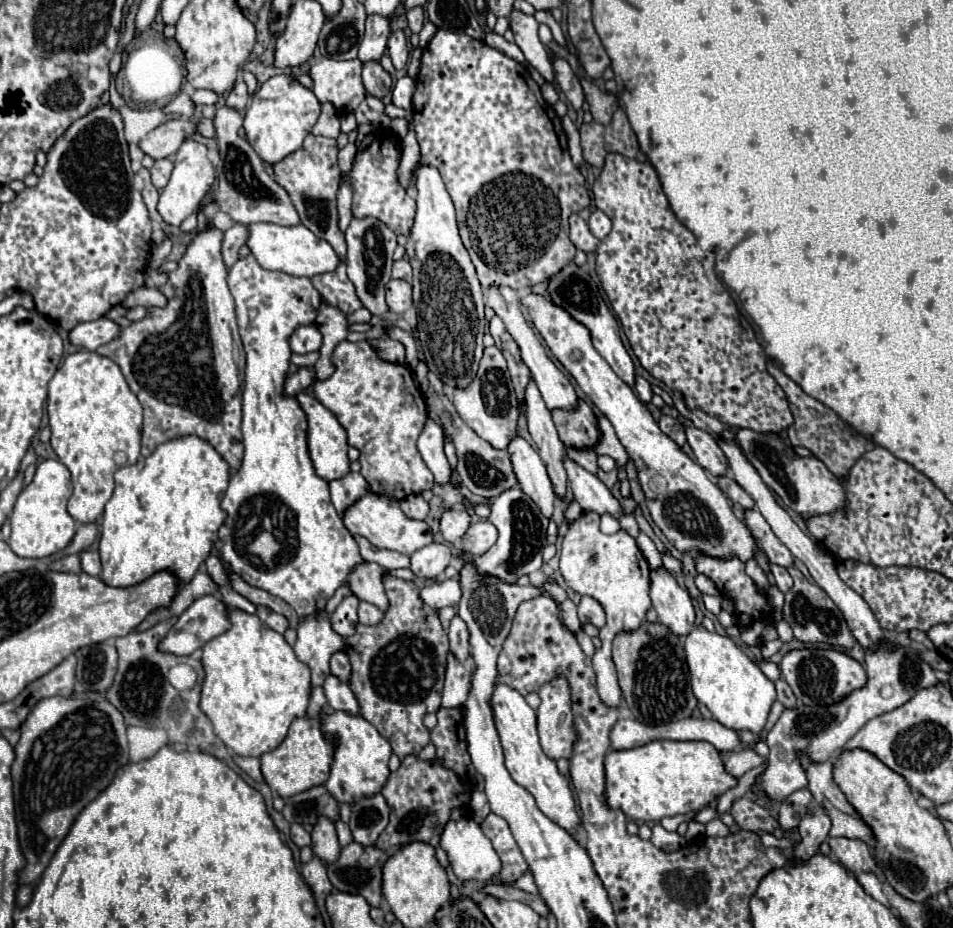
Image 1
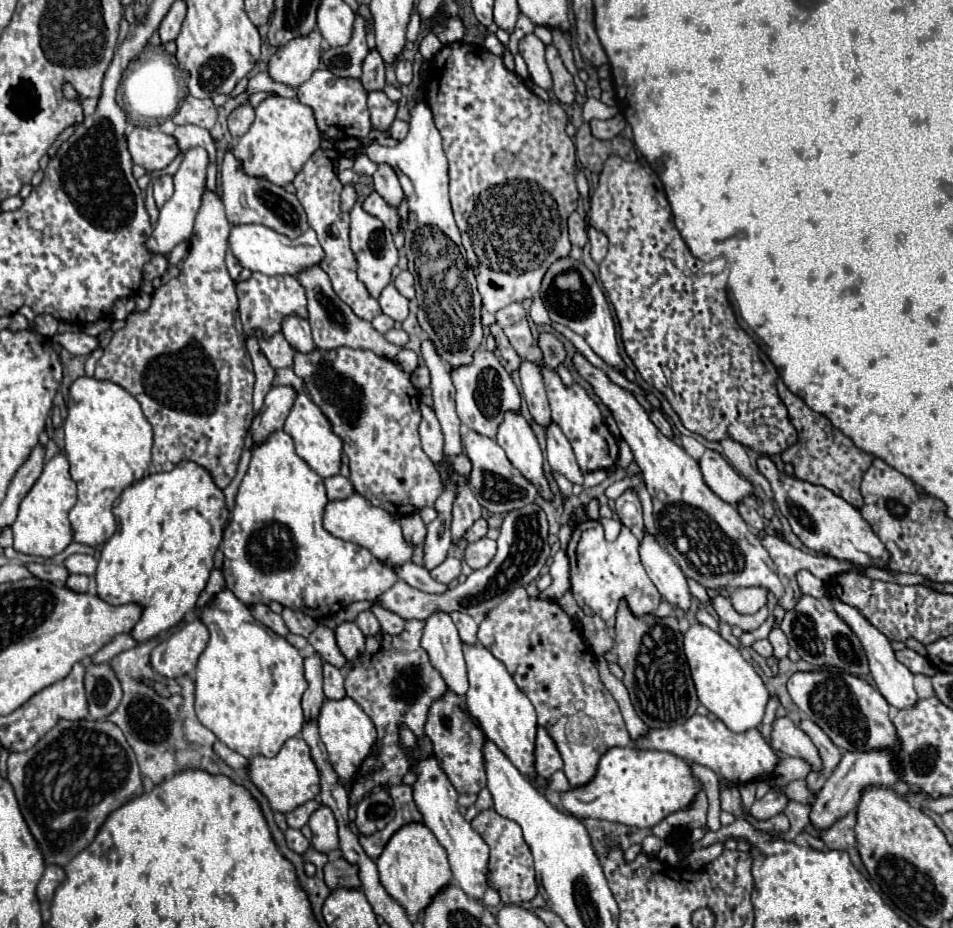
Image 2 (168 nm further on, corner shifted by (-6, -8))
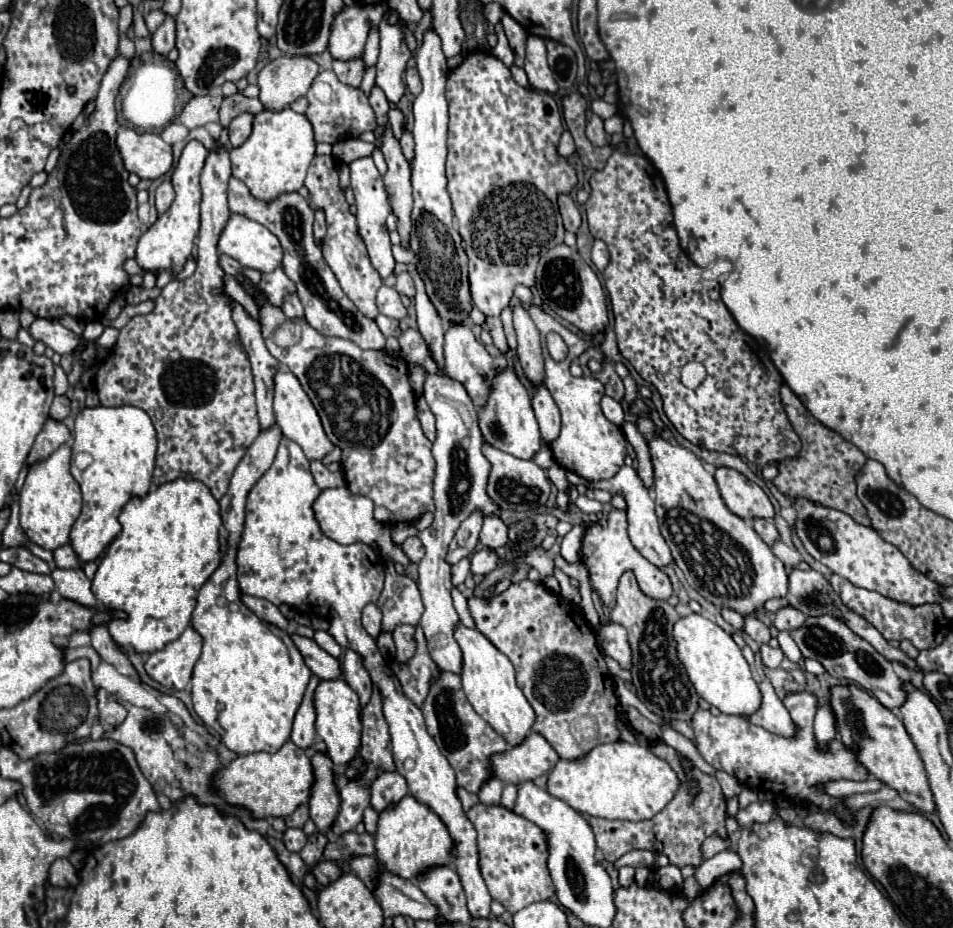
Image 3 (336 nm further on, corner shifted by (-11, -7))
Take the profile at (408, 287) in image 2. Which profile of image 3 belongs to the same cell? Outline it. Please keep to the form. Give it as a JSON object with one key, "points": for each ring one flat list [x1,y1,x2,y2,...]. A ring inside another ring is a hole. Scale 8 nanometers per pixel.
{"points":[[402,272,402,274,398,274,396,290,398,290,400,294,406,294,408,298,414,298,414,294,416,294,416,288,414,288,414,280,412,280,412,276,410,276,408,272]]}

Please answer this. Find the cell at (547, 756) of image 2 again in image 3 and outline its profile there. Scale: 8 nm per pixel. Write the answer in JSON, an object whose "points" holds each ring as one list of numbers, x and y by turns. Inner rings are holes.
{"points":[[530,732,520,746,492,756,494,778,512,784,536,780,538,776,552,772,556,760,560,760,560,756,548,744,548,740,544,740,544,736,540,736,538,732]]}

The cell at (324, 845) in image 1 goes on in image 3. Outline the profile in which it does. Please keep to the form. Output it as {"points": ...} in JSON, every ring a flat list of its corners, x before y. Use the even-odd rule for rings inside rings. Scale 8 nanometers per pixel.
{"points":[[316,752,312,756,312,766,316,782,312,786,312,796,308,804,310,820,316,824,318,832,328,834,336,820,336,812,340,810,340,796,334,786,334,772,332,772,334,764,328,756]]}

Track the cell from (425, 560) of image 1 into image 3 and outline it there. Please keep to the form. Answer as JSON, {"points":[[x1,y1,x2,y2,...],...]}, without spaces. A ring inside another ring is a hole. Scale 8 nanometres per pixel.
{"points":[[462,558,460,562,456,562,456,564,452,566,452,584,454,584,454,586,462,584,464,578,468,576,468,572,470,572,470,562,468,562,468,558]]}

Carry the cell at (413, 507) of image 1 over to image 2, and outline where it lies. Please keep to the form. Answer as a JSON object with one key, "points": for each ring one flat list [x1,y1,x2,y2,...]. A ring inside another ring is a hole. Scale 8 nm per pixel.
{"points":[[411,513,407,517,401,519,401,529,403,529,403,537,409,545,419,545,423,543,425,537,425,523,421,521,421,517,417,513]]}

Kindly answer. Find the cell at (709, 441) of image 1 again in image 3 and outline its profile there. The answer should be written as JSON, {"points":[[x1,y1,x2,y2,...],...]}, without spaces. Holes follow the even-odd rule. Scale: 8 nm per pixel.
{"points":[[718,466,714,478,722,494,722,500,736,516,744,520,774,516,774,506,770,498,756,482,748,480,744,474,726,466]]}

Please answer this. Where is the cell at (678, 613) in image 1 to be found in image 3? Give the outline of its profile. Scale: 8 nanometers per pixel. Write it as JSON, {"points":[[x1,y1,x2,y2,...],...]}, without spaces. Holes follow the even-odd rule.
{"points":[[622,466,620,472,614,478,610,478,610,480,598,480,598,482,584,480,582,476,576,476,576,472,566,472,566,478,568,478,570,484,580,484,580,486,586,486,586,488,600,488,600,490,608,490,610,494,624,496,624,500,628,502,628,534,630,534,630,540,632,540,634,548,648,562,652,562,658,568,664,568,664,566,674,564,674,558,670,554,670,548,668,548,664,536,660,536,660,528,658,528,658,520,656,520,656,510,654,510,654,498,644,488,644,484,640,482,640,478,638,478,638,474,636,474,634,468]]}

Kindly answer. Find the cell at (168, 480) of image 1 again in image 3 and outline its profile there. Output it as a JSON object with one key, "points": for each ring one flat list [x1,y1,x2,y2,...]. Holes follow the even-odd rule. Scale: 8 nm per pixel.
{"points":[[178,478,160,484,156,490,148,492,142,498,132,496,122,508,118,522,122,524,122,532,108,546,106,556,102,558,98,572,92,580,92,592,104,604,104,608,116,608,128,614,128,620,112,620,108,624,108,630,120,648,132,644,140,654,156,652,168,642,176,640,190,626,198,590,208,582,208,576,212,576,212,572,220,566,220,504,210,494,210,490,198,480]]}

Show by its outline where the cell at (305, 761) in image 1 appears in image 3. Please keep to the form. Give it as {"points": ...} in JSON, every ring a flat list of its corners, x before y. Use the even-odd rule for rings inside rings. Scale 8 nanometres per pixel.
{"points":[[288,740,278,752,256,752,244,754,236,760,228,762,214,778,214,786,226,796,230,804,244,806,252,812,254,818,268,816,290,816,300,804,308,804,314,784,312,762,302,748,296,748,292,740]]}

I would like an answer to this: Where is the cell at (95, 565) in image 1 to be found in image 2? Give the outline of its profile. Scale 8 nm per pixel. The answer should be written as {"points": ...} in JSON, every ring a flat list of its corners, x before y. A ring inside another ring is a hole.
{"points":[[75,553,75,555,65,559,65,567,67,567,69,573,83,573,83,575,91,577,95,573,95,569,97,569,97,561,91,555]]}

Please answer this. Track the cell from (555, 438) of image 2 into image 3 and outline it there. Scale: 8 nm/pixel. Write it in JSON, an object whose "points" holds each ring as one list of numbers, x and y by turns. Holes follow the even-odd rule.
{"points":[[540,386,538,390,534,390,532,408,534,408,536,420,540,424,544,446,548,448,548,444,552,440,556,440,556,436,560,436,560,410,554,404,554,400,552,400,550,392,546,390,546,386]]}

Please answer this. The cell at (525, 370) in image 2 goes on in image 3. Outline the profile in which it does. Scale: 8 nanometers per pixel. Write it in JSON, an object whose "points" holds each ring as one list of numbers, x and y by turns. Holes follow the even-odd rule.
{"points":[[516,306,514,308,514,328,518,334,518,358,524,370,524,376,536,388,536,384,544,384,544,358,540,348,540,334,534,326,530,314]]}

